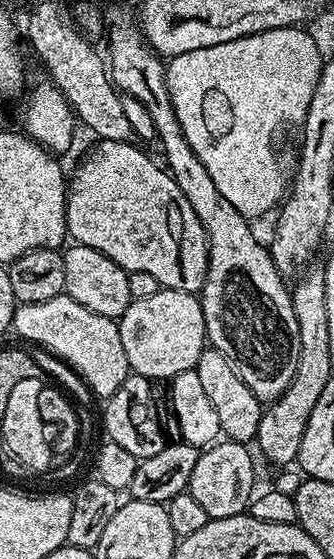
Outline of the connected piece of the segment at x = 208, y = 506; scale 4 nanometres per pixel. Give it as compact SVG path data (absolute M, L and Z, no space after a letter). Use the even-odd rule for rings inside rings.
M219 440L206 447L200 453L197 464L193 464L193 474L189 476L186 493L191 494L193 500L201 503L201 508L205 508L208 519L237 516L238 514L244 513L250 507L257 487L255 487L255 462L251 459L251 454L247 450L250 449L244 443Z

